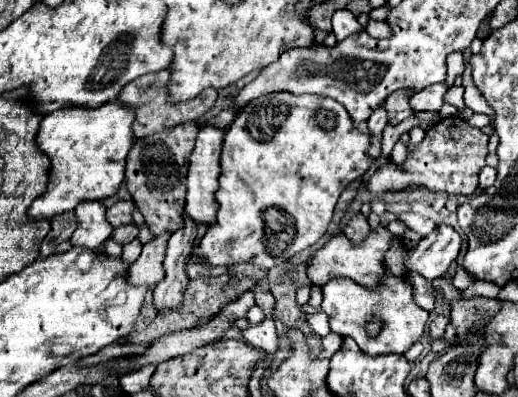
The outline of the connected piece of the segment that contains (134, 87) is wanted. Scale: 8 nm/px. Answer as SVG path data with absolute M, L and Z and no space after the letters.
M170 68L160 70L160 72L152 72L152 74L144 74L136 80L132 80L130 84L126 84L118 96L118 102L124 102L126 106L132 106L136 110L136 122L134 122L134 134L136 138L154 134L154 132L162 132L166 128L172 128L174 124L182 124L188 120L198 120L206 110L210 110L214 106L214 100L218 96L218 92L214 88L206 88L204 92L200 92L196 98L186 100L182 104L174 104L170 100L168 94L168 82L170 82Z

